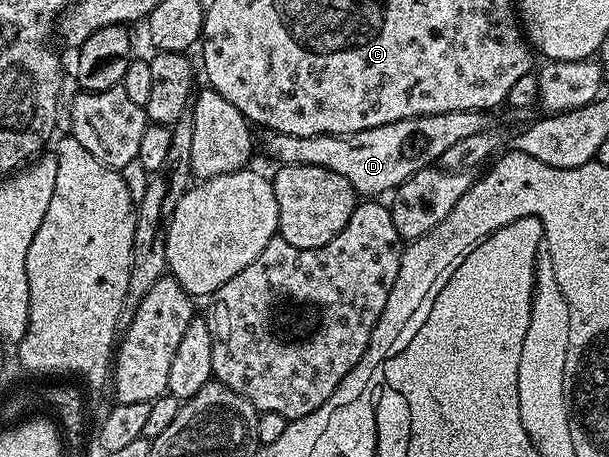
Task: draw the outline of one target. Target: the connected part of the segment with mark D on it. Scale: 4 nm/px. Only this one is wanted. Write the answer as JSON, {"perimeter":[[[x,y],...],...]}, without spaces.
{"perimeter":[[[448,111],[438,115],[420,115],[414,119],[400,119],[387,125],[379,125],[375,129],[363,129],[350,135],[312,135],[311,137],[295,137],[294,135],[266,134],[265,147],[274,159],[274,164],[290,167],[291,165],[315,165],[323,169],[331,169],[331,173],[339,173],[339,177],[347,177],[354,192],[361,197],[381,197],[381,194],[392,192],[403,181],[407,181],[416,171],[436,164],[451,145],[465,140],[468,136],[486,130],[487,117],[485,111]]]}

